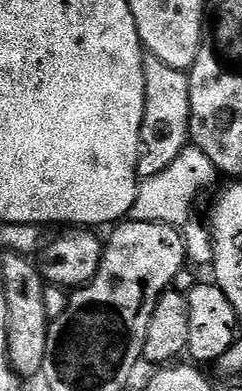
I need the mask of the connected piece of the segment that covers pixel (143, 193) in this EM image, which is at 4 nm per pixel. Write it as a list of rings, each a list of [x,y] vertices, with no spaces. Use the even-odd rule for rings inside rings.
[[[188,145],[164,169],[164,173],[156,173],[156,177],[148,177],[141,180],[138,184],[136,201],[132,205],[129,218],[135,223],[163,223],[172,225],[180,233],[184,241],[186,258],[195,268],[202,267],[211,262],[212,259],[212,236],[209,226],[200,216],[194,212],[194,202],[197,201],[198,195],[202,195],[214,183],[214,178],[219,178],[219,171],[208,161],[204,153],[193,145]]]

